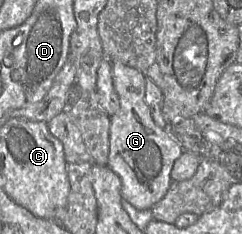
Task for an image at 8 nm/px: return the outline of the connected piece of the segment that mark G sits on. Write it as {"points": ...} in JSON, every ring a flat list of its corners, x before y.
{"points":[[111,61,111,74,120,107,110,116,108,166,121,180,122,198,136,209,150,210,167,193,171,170,184,149,167,129,155,124,145,101,145,74,119,61]]}

